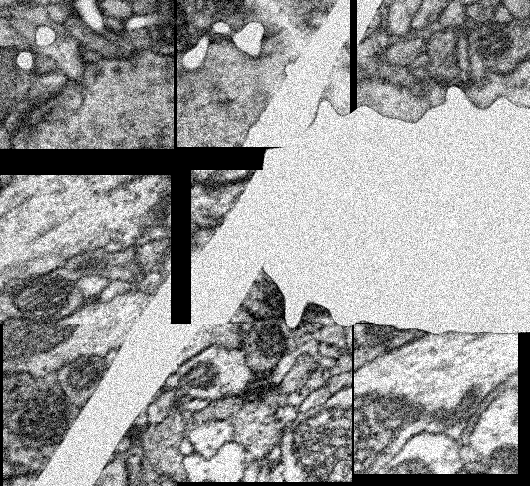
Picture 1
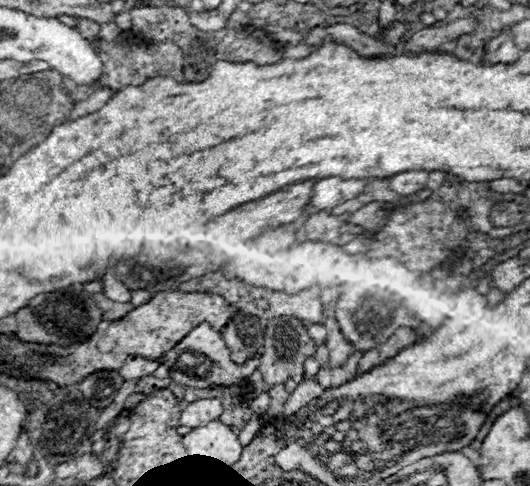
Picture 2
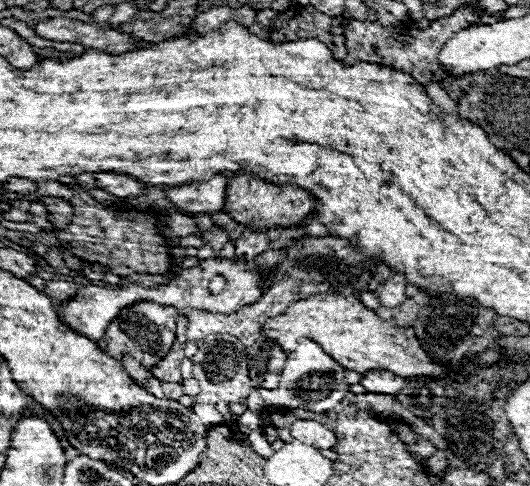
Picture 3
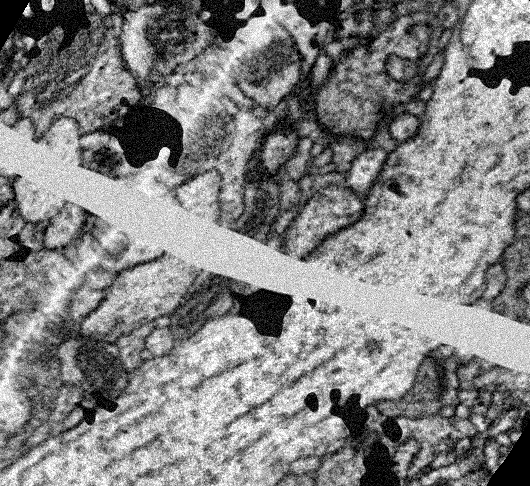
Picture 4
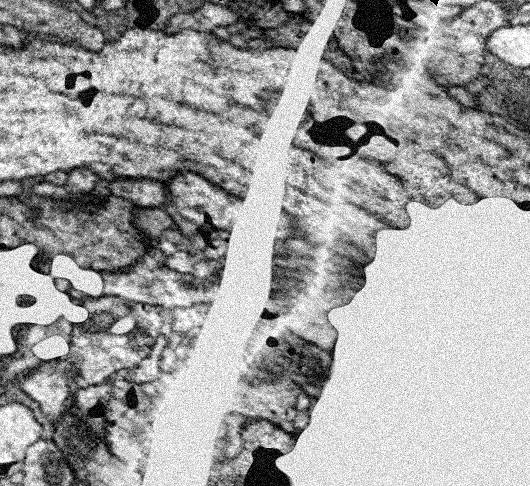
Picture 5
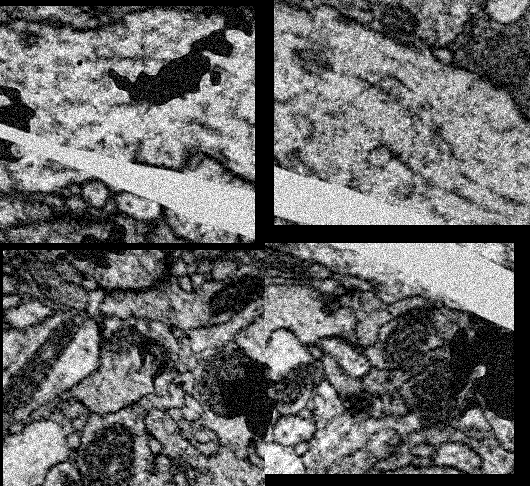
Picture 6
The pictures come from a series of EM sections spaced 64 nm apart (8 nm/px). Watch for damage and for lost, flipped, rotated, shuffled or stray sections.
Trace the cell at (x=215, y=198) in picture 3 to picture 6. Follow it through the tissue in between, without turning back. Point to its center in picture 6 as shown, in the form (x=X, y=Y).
(x=139, y=208)

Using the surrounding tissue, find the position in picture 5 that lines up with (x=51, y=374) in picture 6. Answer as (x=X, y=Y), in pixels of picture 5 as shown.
(x=21, y=357)

